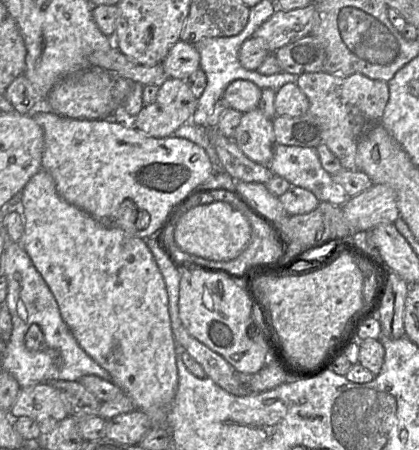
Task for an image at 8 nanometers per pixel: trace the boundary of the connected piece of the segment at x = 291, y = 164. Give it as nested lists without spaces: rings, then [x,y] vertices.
[[[277,144],[274,147],[274,155],[268,164],[268,168],[274,175],[285,178],[292,186],[301,187],[312,192],[320,202],[343,206],[350,198],[345,189],[340,184],[335,183],[331,175],[323,169],[317,150],[314,147]]]

